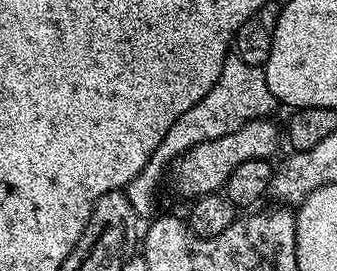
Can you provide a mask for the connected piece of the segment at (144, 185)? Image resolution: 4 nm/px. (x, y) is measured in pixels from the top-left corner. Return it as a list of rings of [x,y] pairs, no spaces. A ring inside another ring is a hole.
[[[235,55],[226,57],[223,71],[219,71],[219,79],[215,79],[211,91],[207,91],[207,95],[203,95],[203,99],[199,99],[199,103],[195,103],[191,111],[183,111],[183,115],[179,115],[179,119],[171,123],[171,131],[163,135],[163,143],[155,147],[143,171],[139,171],[139,175],[135,175],[135,179],[131,179],[131,183],[125,186],[123,191],[131,207],[138,215],[149,212],[152,214],[154,212],[152,211],[153,200],[157,197],[157,184],[160,183],[164,173],[166,176],[167,170],[177,158],[199,143],[214,141],[223,135],[231,135],[231,131],[239,131],[239,127],[252,121],[272,118],[276,109],[279,109],[279,103],[275,95],[271,95],[271,87],[267,87],[264,68],[251,63],[243,63],[243,59]]]

